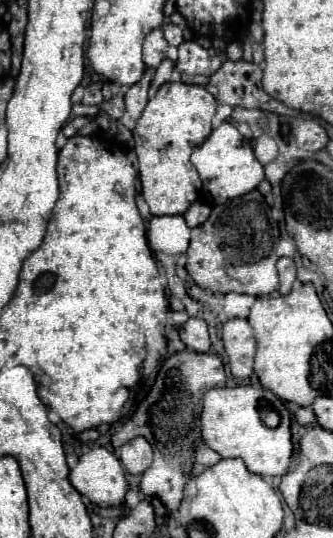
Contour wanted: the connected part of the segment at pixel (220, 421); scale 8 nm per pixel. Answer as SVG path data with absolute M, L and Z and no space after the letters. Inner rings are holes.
M215 386L203 396L201 412L201 434L203 442L215 450L221 458L241 458L245 468L259 476L279 476L289 466L291 456L291 436L289 436L289 412L283 408L279 398L265 388L247 386ZM265 408L279 416L277 426L267 426L263 422Z

